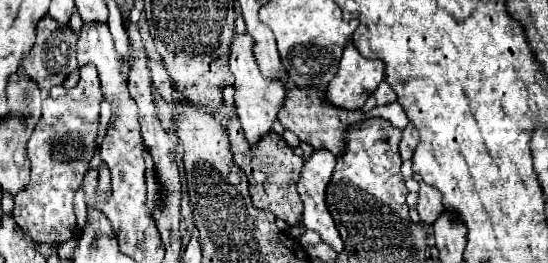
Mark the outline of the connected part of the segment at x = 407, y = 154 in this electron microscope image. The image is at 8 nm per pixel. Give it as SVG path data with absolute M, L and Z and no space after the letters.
M408 125L402 131L402 141L400 141L400 157L402 157L402 161L412 159L416 143L418 143L418 133L416 133L416 129L412 125Z

